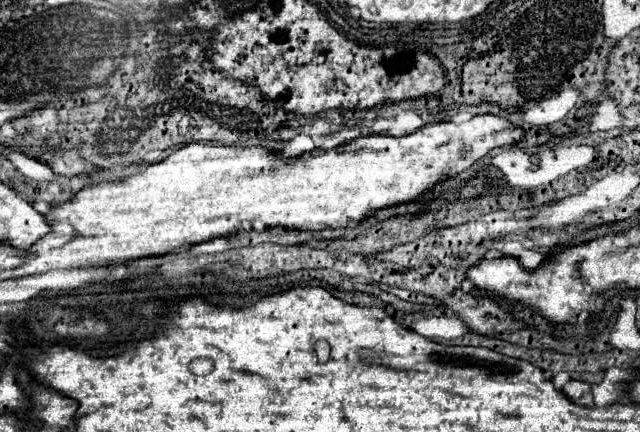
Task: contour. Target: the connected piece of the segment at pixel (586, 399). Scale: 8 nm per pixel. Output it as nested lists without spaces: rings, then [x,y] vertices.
[[[571,380],[563,386],[561,390],[573,404],[579,404],[579,406],[593,406],[593,394],[591,394],[591,386],[587,382],[577,382],[577,380]]]

